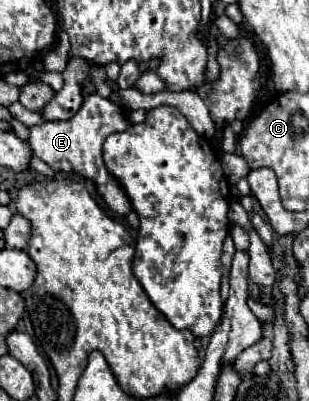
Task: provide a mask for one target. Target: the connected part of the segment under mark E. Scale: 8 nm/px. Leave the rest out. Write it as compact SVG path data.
M97 93L90 94L84 98L82 108L66 122L44 122L40 126L30 126L28 144L32 152L44 160L52 170L56 172L78 172L86 178L92 178L98 186L98 192L102 194L104 202L116 212L126 216L132 208L124 194L124 190L118 186L118 182L108 176L106 166L102 162L102 144L108 134L122 132L130 126L128 112L122 110L118 104L110 102L108 98L98 96Z

